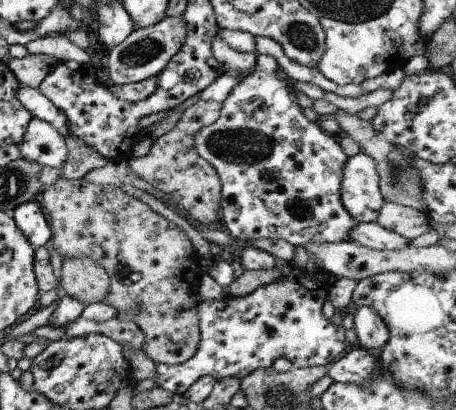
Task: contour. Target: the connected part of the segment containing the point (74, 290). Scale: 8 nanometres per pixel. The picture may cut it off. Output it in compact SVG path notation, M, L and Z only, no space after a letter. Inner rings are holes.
M68 257L61 270L60 284L65 295L74 297L84 307L104 302L109 293L110 277L102 265L88 257Z

